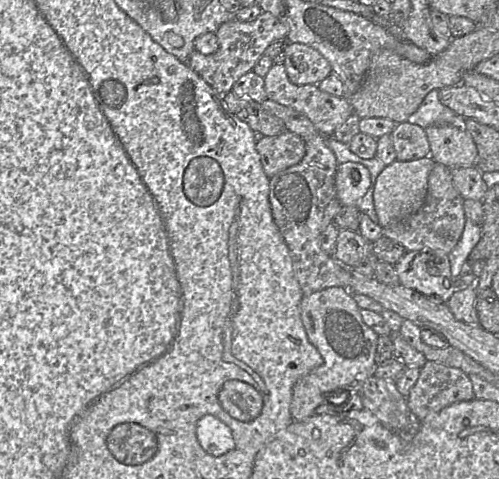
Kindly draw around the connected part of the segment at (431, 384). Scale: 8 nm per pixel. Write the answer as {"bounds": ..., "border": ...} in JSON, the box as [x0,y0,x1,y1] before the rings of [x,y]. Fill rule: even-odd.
{"bounds":[406,360,474,421],"border":[[[430,360],[420,368],[418,380],[406,397],[409,409],[421,421],[449,405],[474,398],[468,374]]]}

